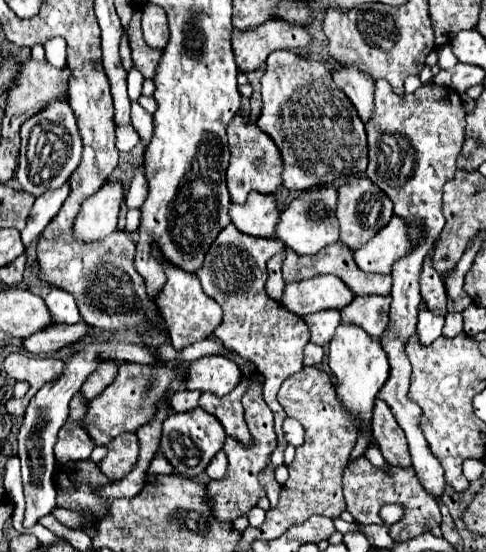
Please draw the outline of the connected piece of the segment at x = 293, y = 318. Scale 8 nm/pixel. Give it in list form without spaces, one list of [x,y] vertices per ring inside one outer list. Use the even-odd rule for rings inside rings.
[[[228,225],[218,237],[216,243],[212,243],[208,257],[204,259],[204,267],[198,271],[198,279],[202,283],[202,289],[206,295],[210,295],[222,309],[224,319],[220,327],[214,331],[214,335],[230,347],[236,355],[244,357],[246,361],[254,363],[256,369],[264,375],[264,401],[274,413],[276,423],[276,435],[278,435],[278,447],[272,453],[270,465],[260,475],[260,483],[266,487],[266,497],[270,501],[270,509],[276,507],[280,497],[280,485],[274,479],[274,469],[284,464],[284,451],[286,439],[282,435],[282,421],[286,419],[284,409],[280,407],[276,393],[284,379],[298,373],[302,365],[302,351],[304,345],[310,341],[308,325],[302,321],[302,317],[290,313],[284,305],[276,303],[266,295],[266,261],[276,255],[284,247],[282,241],[270,241],[260,237],[250,237],[242,231],[238,231],[234,225]]]

